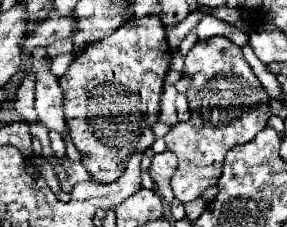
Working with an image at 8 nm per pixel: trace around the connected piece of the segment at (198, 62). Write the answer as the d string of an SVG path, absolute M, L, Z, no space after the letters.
M225 36L199 40L185 56L183 74L197 74L187 90L191 118L175 124L165 136L167 150L177 154L179 168L171 180L177 200L191 202L203 194L205 188L217 184L225 154L237 146L251 142L269 122L269 94L253 74L243 58L243 52Z

